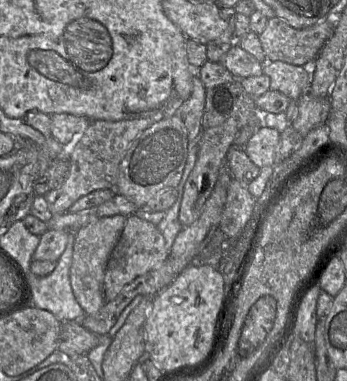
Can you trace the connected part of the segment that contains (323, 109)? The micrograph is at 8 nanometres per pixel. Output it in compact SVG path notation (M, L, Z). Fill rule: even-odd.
M309 93L301 95L297 100L298 115L291 126L305 136L312 129L326 123L330 112L329 97L315 97Z

